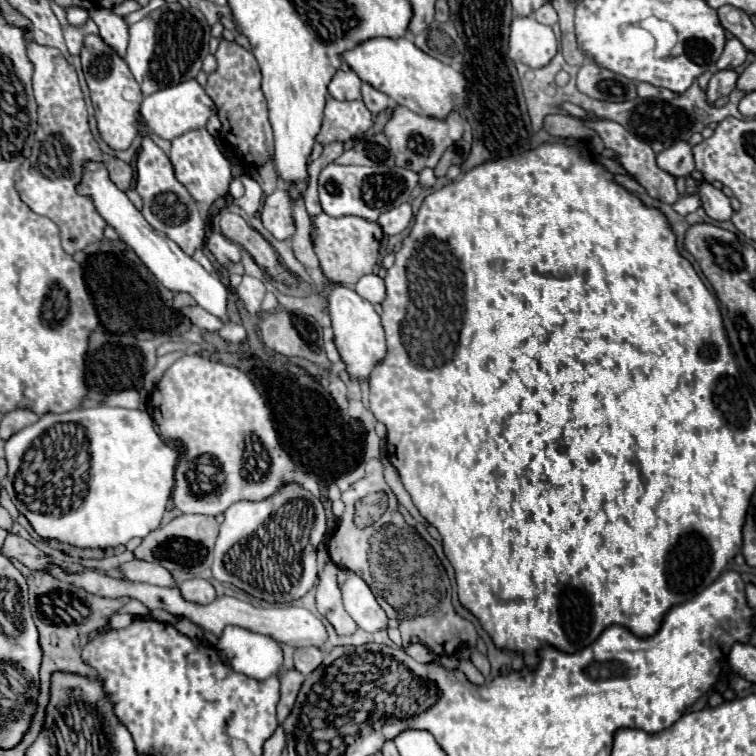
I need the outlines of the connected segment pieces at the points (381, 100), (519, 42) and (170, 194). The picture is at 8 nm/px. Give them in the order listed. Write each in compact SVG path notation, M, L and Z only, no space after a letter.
M368 83L362 85L362 101L366 103L368 111L370 111L374 117L376 117L380 111L384 111L384 109L388 109L388 107L394 105L388 95L376 91L376 89L374 89L372 85L368 85Z
M532 15L512 17L508 37L508 57L514 63L524 63L532 69L544 67L556 55L556 49L558 41L550 25L536 21Z
M144 139L142 141L142 151L136 161L136 191L144 201L144 219L160 233L168 235L186 255L192 255L196 249L204 245L206 237L206 223L204 217L200 215L198 203L190 197L188 189L174 177L174 167L168 159L168 155L152 141Z

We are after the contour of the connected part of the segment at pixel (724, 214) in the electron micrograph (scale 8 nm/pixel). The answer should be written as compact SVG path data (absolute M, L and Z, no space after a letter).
M704 181L704 185L700 187L700 197L702 197L702 207L710 219L728 221L732 217L730 199L720 189L712 187L708 181Z

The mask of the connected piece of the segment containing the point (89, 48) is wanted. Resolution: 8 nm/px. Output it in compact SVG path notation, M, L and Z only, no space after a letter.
M86 35L84 45L80 51L82 59L82 69L86 83L90 87L90 99L94 103L96 119L98 119L98 129L102 133L102 139L112 147L112 149L128 149L132 141L138 137L138 121L140 121L140 105L142 105L142 91L140 85L136 83L134 75L130 73L126 61L110 49L98 35Z

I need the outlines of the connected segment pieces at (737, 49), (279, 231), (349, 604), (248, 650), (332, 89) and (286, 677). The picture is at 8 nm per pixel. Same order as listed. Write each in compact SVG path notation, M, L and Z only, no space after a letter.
M730 39L722 51L722 57L718 59L716 67L722 71L722 69L736 69L740 67L744 61L746 61L746 55L748 51L744 49L744 45L738 41L738 39Z
M282 183L278 185L278 189L272 195L266 197L260 219L262 219L264 227L278 241L286 241L294 235L296 223L294 223L294 215L292 215L292 201L290 201L290 193L286 191L286 187Z
M348 573L348 581L342 587L342 597L348 615L358 623L360 629L370 633L388 629L388 615L378 605L376 597L362 577Z
M226 625L216 645L218 655L236 673L264 681L280 673L282 647L272 637L252 633L238 625Z
M342 67L332 77L332 81L328 85L328 95L332 95L334 99L340 99L340 101L360 99L360 85L362 85L360 77L352 69Z
M288 669L280 675L280 681L282 681L282 689L280 689L280 703L278 703L278 719L284 721L288 717L288 713L292 711L292 705L302 687L304 675L296 669Z

